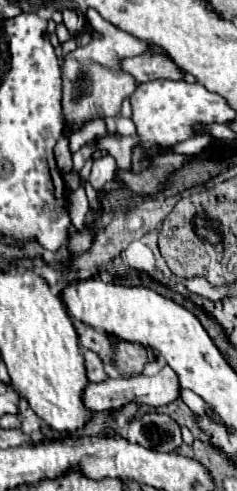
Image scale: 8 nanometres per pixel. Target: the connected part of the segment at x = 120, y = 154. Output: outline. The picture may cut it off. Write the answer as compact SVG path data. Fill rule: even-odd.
M104 135L102 139L88 141L86 145L108 151L110 155L114 155L118 167L130 171L130 155L132 155L132 147L138 145L138 137L120 137L120 139L114 139L114 137Z

